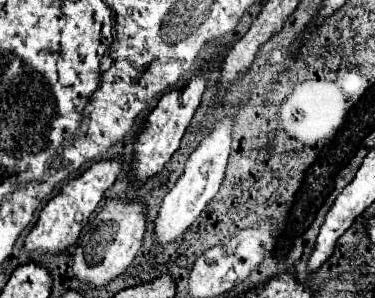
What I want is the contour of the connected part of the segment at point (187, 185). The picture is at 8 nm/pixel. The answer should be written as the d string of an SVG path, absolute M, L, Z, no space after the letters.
M225 117L223 121L219 121L215 125L211 135L207 135L201 141L201 145L191 153L181 179L175 183L175 187L169 191L169 195L165 195L161 209L153 221L153 247L155 249L163 249L165 245L169 245L177 237L181 237L195 223L195 219L201 215L205 205L219 191L223 173L225 173L225 165L227 165L227 157L231 151L231 129L233 129L233 117Z

